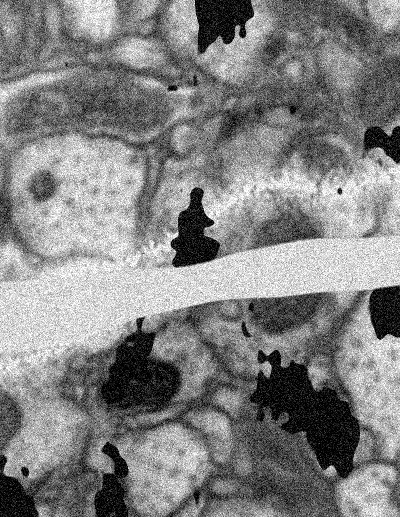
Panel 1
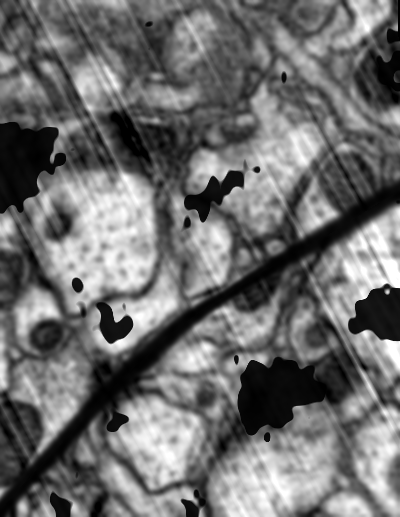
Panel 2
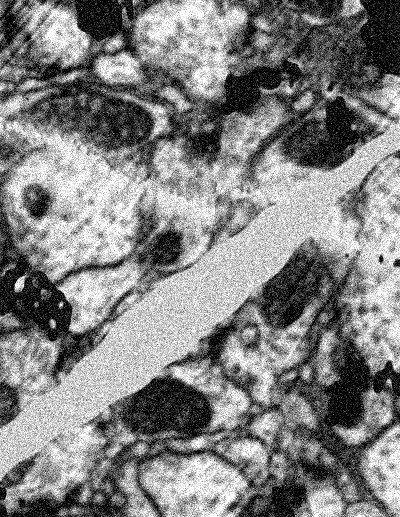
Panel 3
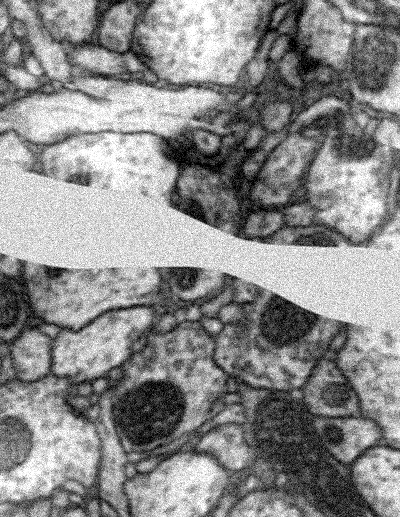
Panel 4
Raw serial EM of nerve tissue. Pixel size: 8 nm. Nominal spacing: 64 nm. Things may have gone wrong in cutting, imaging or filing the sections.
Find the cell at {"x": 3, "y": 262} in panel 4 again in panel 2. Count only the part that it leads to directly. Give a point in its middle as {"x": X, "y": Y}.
{"x": 11, "y": 223}

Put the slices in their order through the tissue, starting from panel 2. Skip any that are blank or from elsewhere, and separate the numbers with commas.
2, 3, 1, 4

